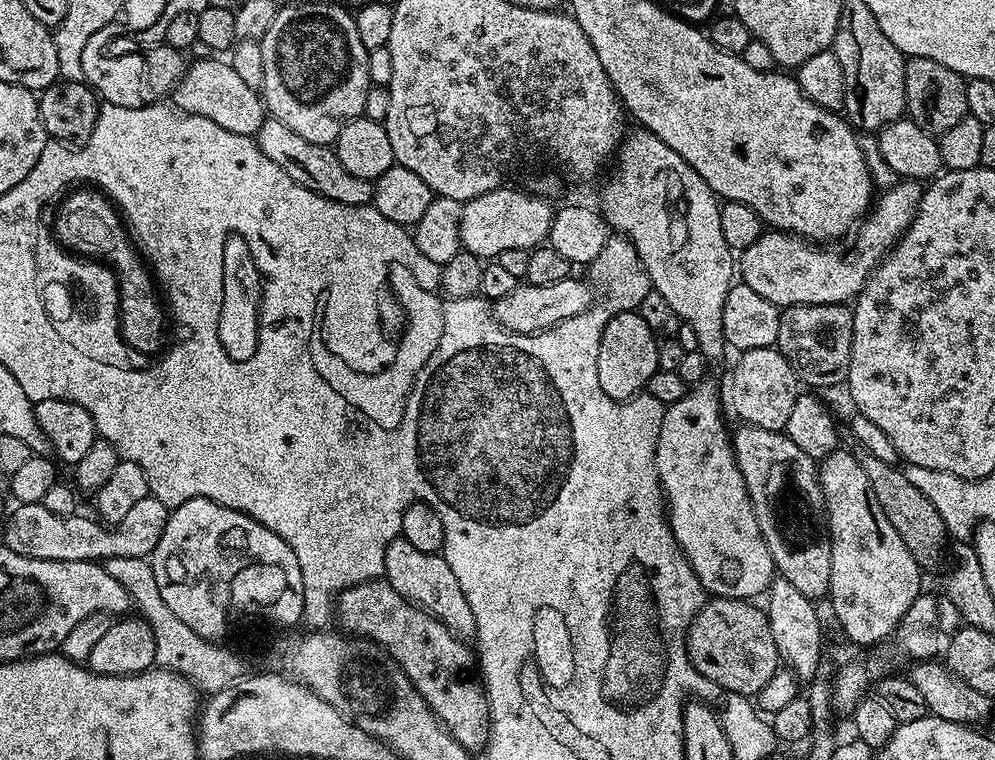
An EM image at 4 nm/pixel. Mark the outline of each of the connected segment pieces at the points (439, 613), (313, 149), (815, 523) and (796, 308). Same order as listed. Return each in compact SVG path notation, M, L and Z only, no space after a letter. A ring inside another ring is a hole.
M402 538L392 540L384 551L384 574L389 586L411 604L418 605L422 611L437 616L455 636L472 638L476 635L474 614L470 614L470 602L454 578L454 570L444 560L443 555L426 550L417 550Z
M271 118L264 119L254 139L262 154L266 154L266 158L270 158L270 162L274 162L280 169L286 170L286 174L290 174L290 178L294 178L298 186L306 186L306 190L316 192L334 202L342 202L346 206L371 205L373 181L350 174L350 170L346 170L346 166L338 162L335 147L306 142L306 138L302 138L302 134L294 134L294 130L286 126L286 122Z
M741 423L737 432L731 433L732 450L736 453L736 461L738 462L738 470L742 474L742 478L746 482L746 490L750 502L754 506L754 518L758 518L758 530L762 530L762 538L766 542L766 546L770 550L770 558L772 559L773 569L778 573L779 579L790 582L802 594L806 594L806 598L810 598L814 602L820 602L825 599L830 590L830 566L832 565L832 543L828 537L828 526L824 514L824 495L820 489L820 474L818 471L817 461L812 460L806 454L802 454L802 450L798 450L798 446L794 446L794 442L790 442L790 438L785 436L783 432L771 432L770 430L762 430L753 424Z
M795 304L780 313L775 347L790 362L797 377L812 387L809 389L820 390L816 388L847 381L853 342L852 308L848 304Z

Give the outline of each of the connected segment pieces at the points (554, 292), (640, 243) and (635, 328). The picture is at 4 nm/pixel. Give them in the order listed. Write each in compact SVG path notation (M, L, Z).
M569 274L562 282L550 282L550 286L534 286L527 282L517 283L506 298L498 298L491 305L490 311L496 323L505 332L517 336L535 336L538 332L547 332L558 322L566 318L574 318L592 305L594 288L587 279L575 280L575 275Z
M636 130L623 137L615 153L616 169L600 192L599 211L613 233L625 236L638 250L646 274L650 274L652 291L662 294L666 302L678 314L686 328L696 335L695 347L705 360L715 362L726 353L722 334L722 306L726 306L726 294L734 283L734 253L722 238L720 204L710 185L693 170L677 152L670 150L662 138L653 132Z
M639 311L620 312L602 330L602 342L598 346L598 386L615 400L630 400L647 389L648 380L658 370L658 337L642 322Z

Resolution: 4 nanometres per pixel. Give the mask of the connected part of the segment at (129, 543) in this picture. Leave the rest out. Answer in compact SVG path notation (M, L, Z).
M151 494L142 498L114 528L83 514L60 516L46 510L43 503L21 504L6 522L2 542L23 557L54 561L105 561L112 557L149 557L166 528L169 509Z

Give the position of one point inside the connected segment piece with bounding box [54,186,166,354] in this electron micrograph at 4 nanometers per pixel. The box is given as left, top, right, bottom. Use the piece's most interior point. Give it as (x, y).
(87, 223)

